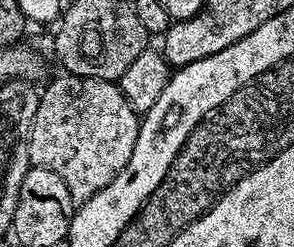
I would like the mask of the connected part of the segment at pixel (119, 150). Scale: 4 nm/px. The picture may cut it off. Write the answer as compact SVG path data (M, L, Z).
M60 73L60 76L58 76L45 91L42 91L40 95L40 104L38 105L36 116L32 122L32 129L28 133L29 164L33 167L41 167L42 169L54 169L54 173L58 173L58 177L62 177L62 181L66 181L66 189L70 189L70 197L72 198L73 204L79 205L85 203L87 199L94 197L94 193L106 189L106 185L110 185L110 181L114 181L114 177L118 177L118 173L122 173L122 169L126 169L126 165L134 153L134 145L138 141L141 120L141 116L135 108L128 103L126 97L115 82L107 79L84 79L80 75Z

